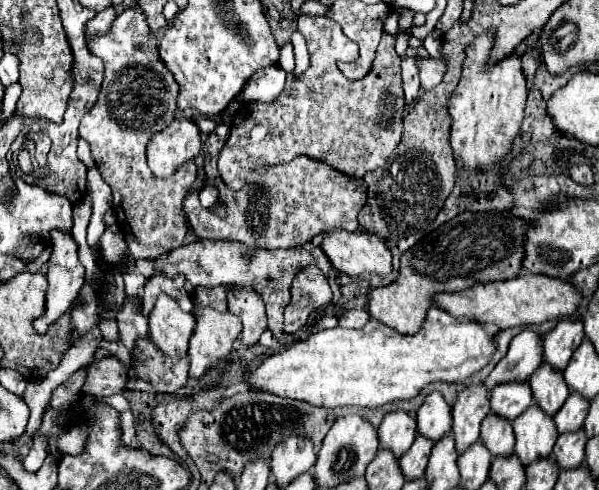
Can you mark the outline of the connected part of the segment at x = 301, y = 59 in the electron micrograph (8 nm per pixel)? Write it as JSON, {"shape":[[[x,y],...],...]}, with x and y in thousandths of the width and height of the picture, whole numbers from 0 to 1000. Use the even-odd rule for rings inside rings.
{"shape":[[[497,63],[487,69],[486,88],[491,100],[494,133],[489,149],[496,159],[497,151],[508,149],[516,137],[516,106],[508,76]]]}

